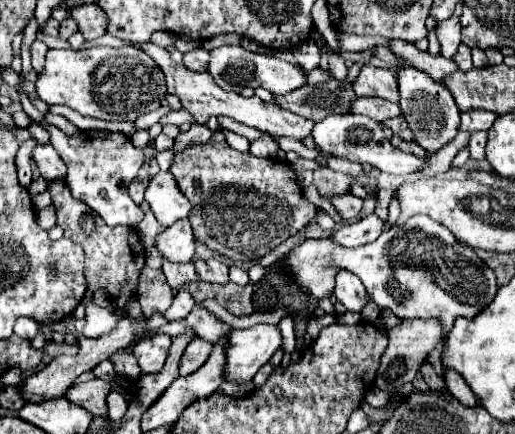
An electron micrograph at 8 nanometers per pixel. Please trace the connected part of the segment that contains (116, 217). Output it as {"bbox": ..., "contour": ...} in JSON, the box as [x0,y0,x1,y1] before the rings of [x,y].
{"bbox":[23,99,145,227],"contour":[[[29,99],[23,101],[23,111],[33,121],[39,121],[39,125],[43,125],[51,133],[51,145],[57,149],[57,153],[67,165],[65,183],[71,189],[75,199],[83,201],[89,209],[93,209],[99,217],[103,217],[103,221],[111,227],[115,225],[137,227],[141,223],[143,211],[139,205],[133,203],[133,199],[127,193],[127,187],[137,175],[137,171],[141,169],[145,155],[143,151],[133,147],[127,135],[111,133],[111,131],[83,131],[83,133],[67,137],[63,131],[49,125],[43,113]]]}

